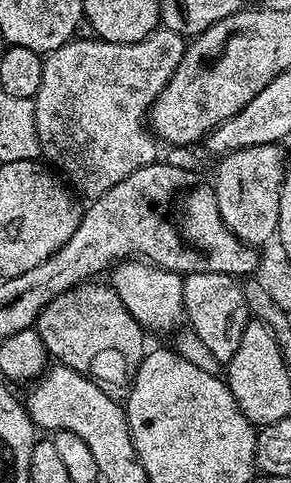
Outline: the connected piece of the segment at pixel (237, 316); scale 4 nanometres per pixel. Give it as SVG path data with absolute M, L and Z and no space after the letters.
M196 271L184 276L183 301L185 302L185 318L188 326L207 345L211 357L215 357L218 364L228 365L231 357L235 357L235 349L239 349L239 341L243 337L245 327L251 322L249 307L245 304L245 292L242 284L234 276L210 271Z

